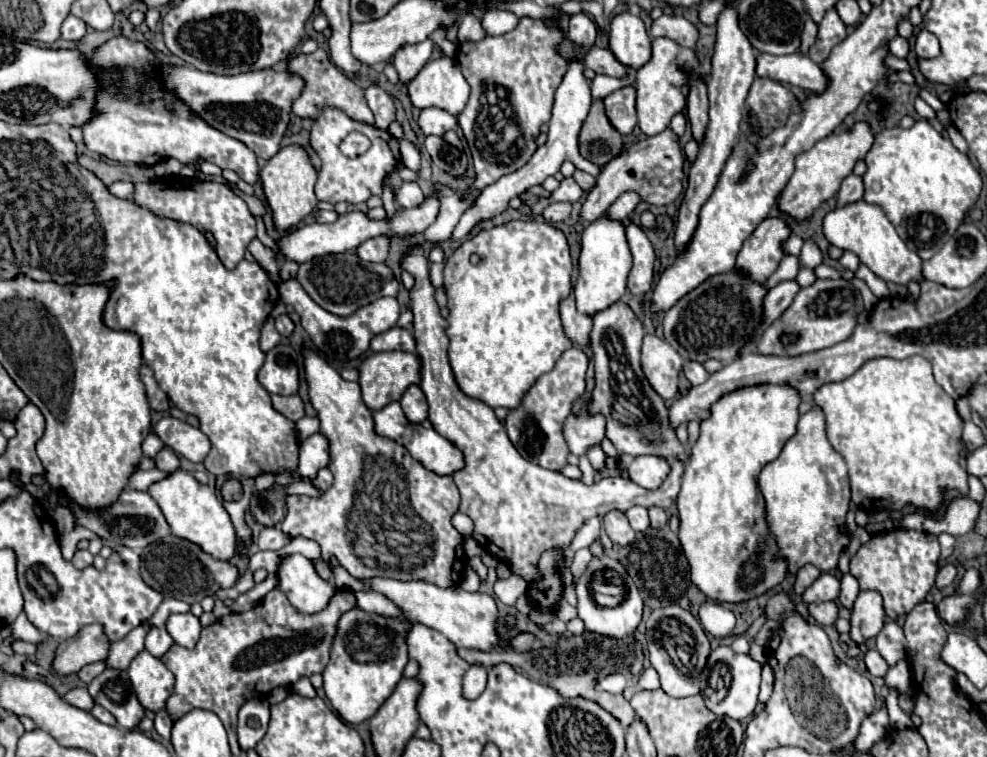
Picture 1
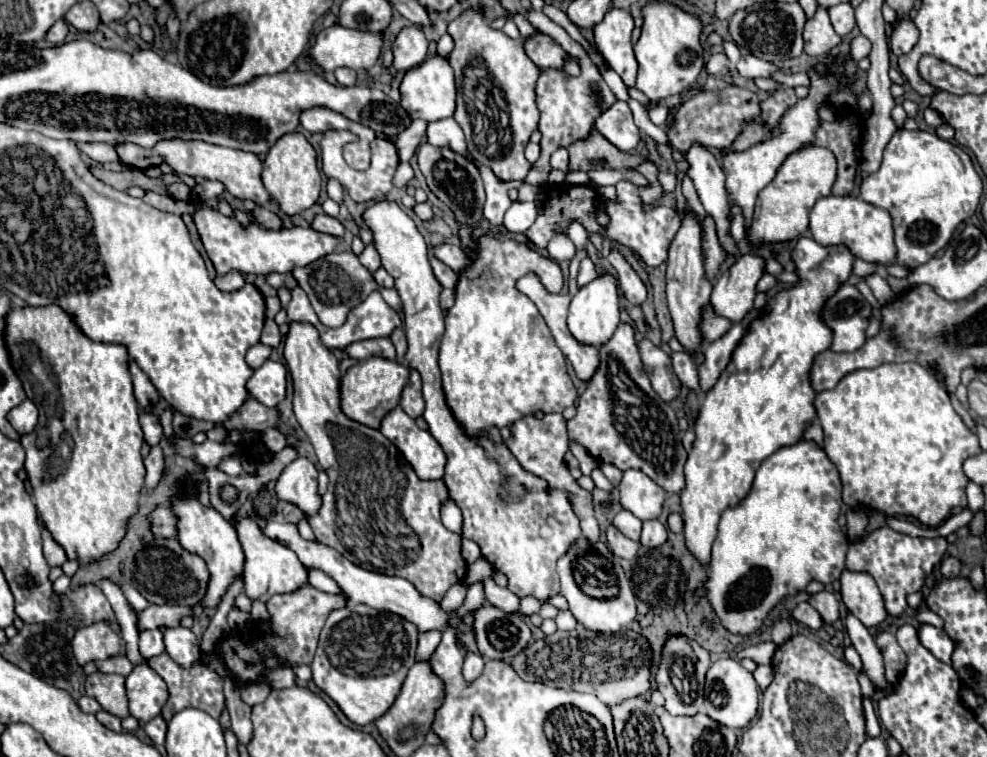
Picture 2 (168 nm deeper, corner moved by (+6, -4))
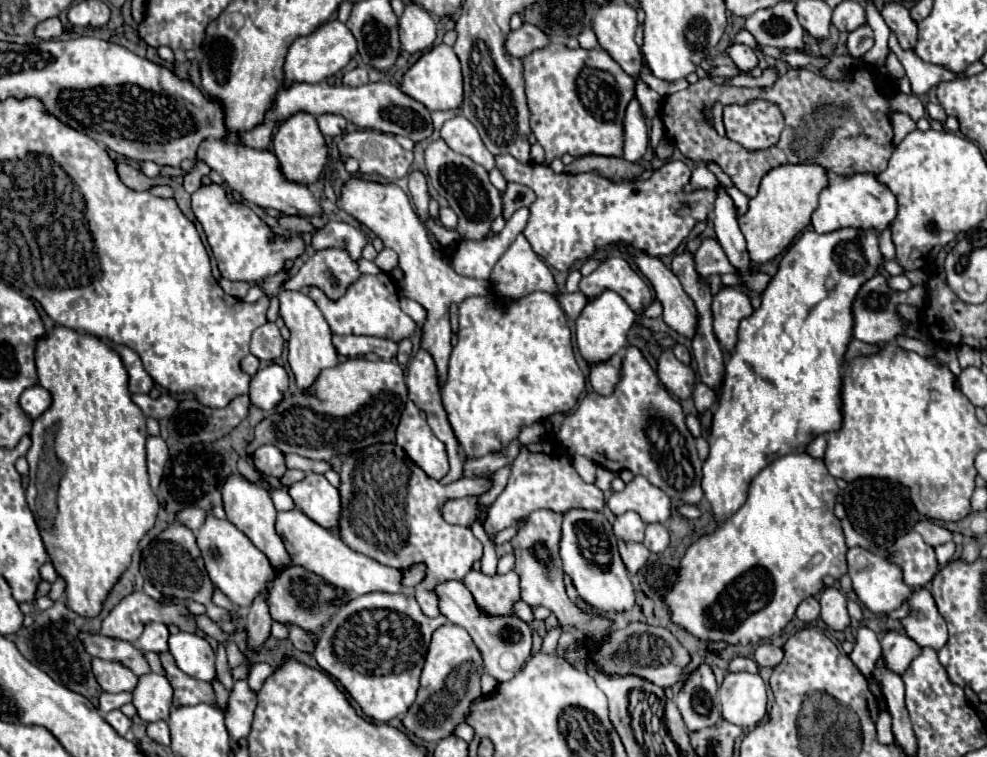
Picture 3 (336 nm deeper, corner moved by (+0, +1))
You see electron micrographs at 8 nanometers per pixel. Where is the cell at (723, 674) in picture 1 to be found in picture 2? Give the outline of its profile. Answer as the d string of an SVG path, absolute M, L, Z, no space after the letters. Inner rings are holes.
M720 657L716 659L706 675L706 687L704 687L704 709L706 715L712 717L714 721L732 727L732 729L742 729L746 727L758 709L758 689L752 673L740 665L738 659L734 657ZM722 691L726 695L726 703L722 707Z

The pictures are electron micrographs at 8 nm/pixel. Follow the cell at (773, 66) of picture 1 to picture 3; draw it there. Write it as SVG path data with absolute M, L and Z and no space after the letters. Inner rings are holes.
M730 44L726 50L724 50L724 54L736 64L736 68L738 70L750 70L750 68L754 68L756 64L758 64L758 60L756 60L756 54L754 54L754 50L752 48L748 48L748 46L744 46L744 44Z

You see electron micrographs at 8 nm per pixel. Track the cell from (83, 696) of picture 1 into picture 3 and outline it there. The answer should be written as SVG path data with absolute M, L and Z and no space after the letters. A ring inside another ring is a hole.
M104 692L100 696L100 712L110 712L110 710L116 710L116 708L122 708L124 704L132 702L132 694L130 692L118 692L118 694L108 694Z

